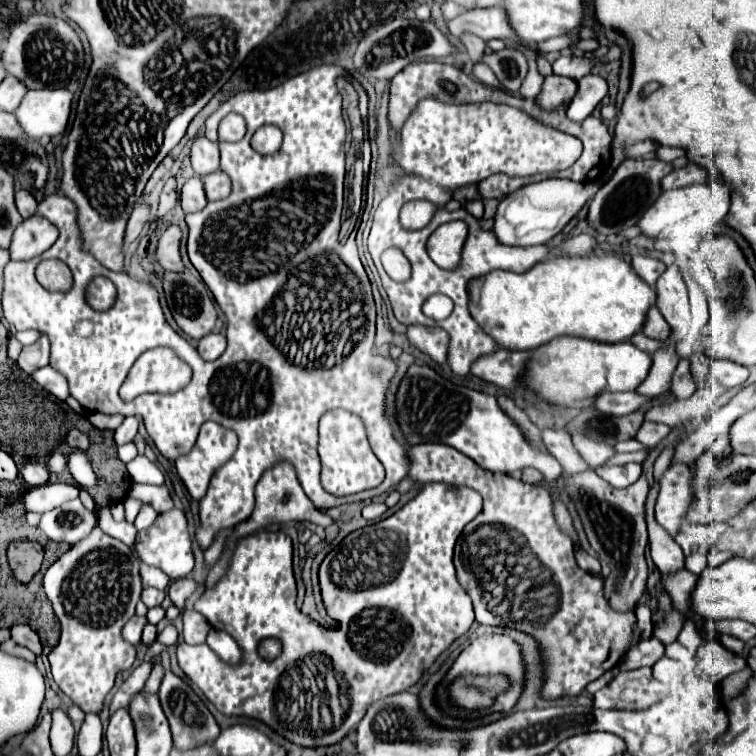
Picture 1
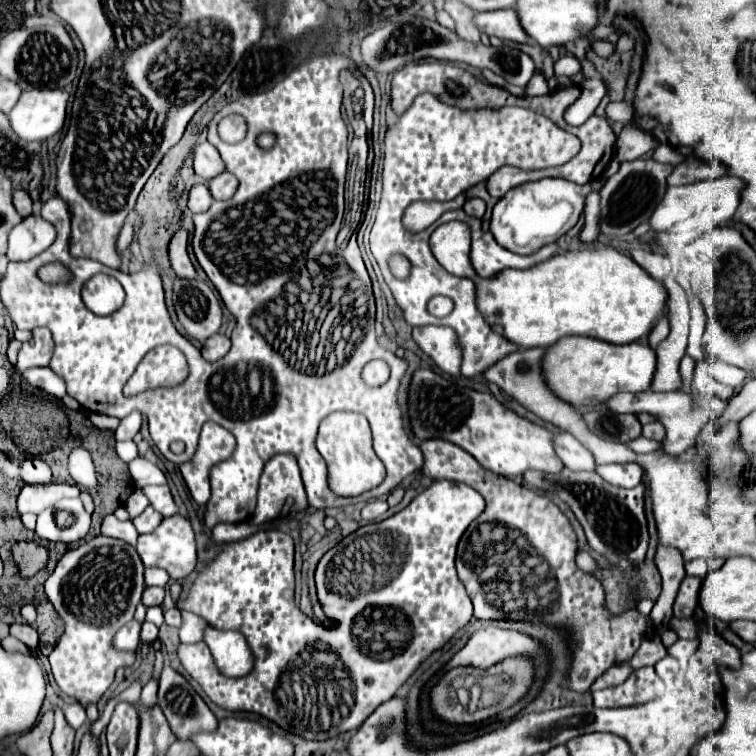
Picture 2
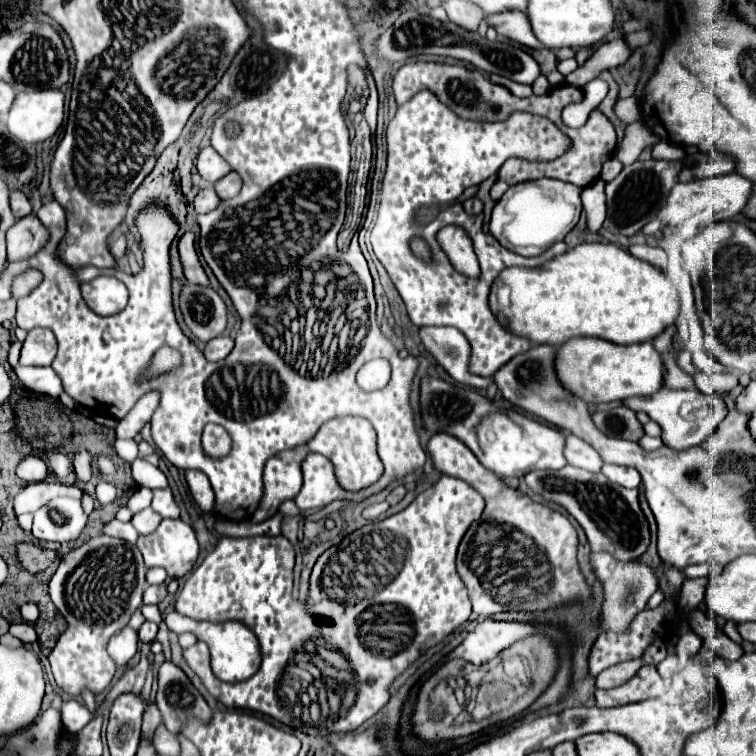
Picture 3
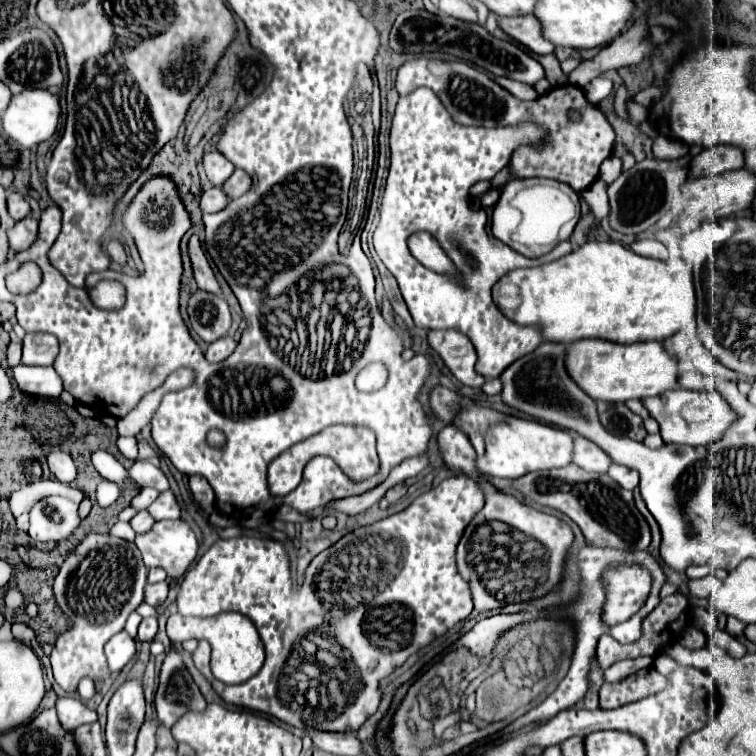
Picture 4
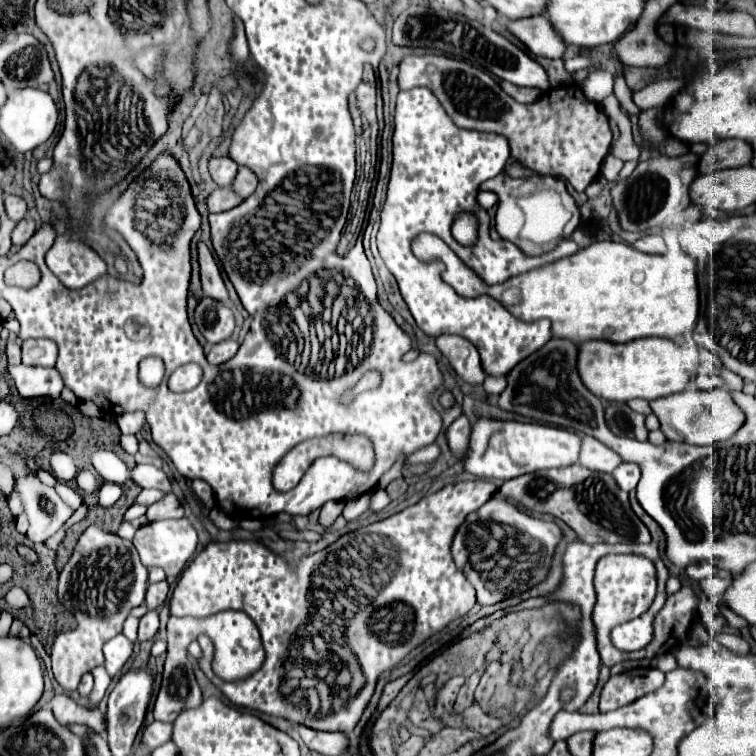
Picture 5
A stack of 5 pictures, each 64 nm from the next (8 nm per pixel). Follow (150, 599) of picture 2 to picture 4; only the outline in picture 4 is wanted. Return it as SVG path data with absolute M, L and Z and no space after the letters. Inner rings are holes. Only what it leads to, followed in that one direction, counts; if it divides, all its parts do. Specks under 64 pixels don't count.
M158 582L158 584L146 584L146 592L144 592L144 602L150 606L160 606L164 604L168 596L168 582Z

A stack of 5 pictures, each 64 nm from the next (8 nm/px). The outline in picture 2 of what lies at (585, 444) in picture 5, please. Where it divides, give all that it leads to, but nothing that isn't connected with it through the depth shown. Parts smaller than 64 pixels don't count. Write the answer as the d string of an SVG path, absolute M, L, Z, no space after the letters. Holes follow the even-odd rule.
M560 432L554 436L554 446L564 462L566 468L570 470L596 470L594 456L568 432Z

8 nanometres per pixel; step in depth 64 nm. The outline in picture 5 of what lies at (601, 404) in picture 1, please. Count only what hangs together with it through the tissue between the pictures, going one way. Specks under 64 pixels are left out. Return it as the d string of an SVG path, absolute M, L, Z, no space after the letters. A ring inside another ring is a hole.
M716 388L716 390L684 390L672 396L664 396L660 400L650 402L652 412L660 420L660 430L668 440L674 442L686 442L686 444L696 444L696 446L712 446L716 442L728 440L728 436L734 436L736 430L744 426L744 412L736 408L730 392L726 388Z

